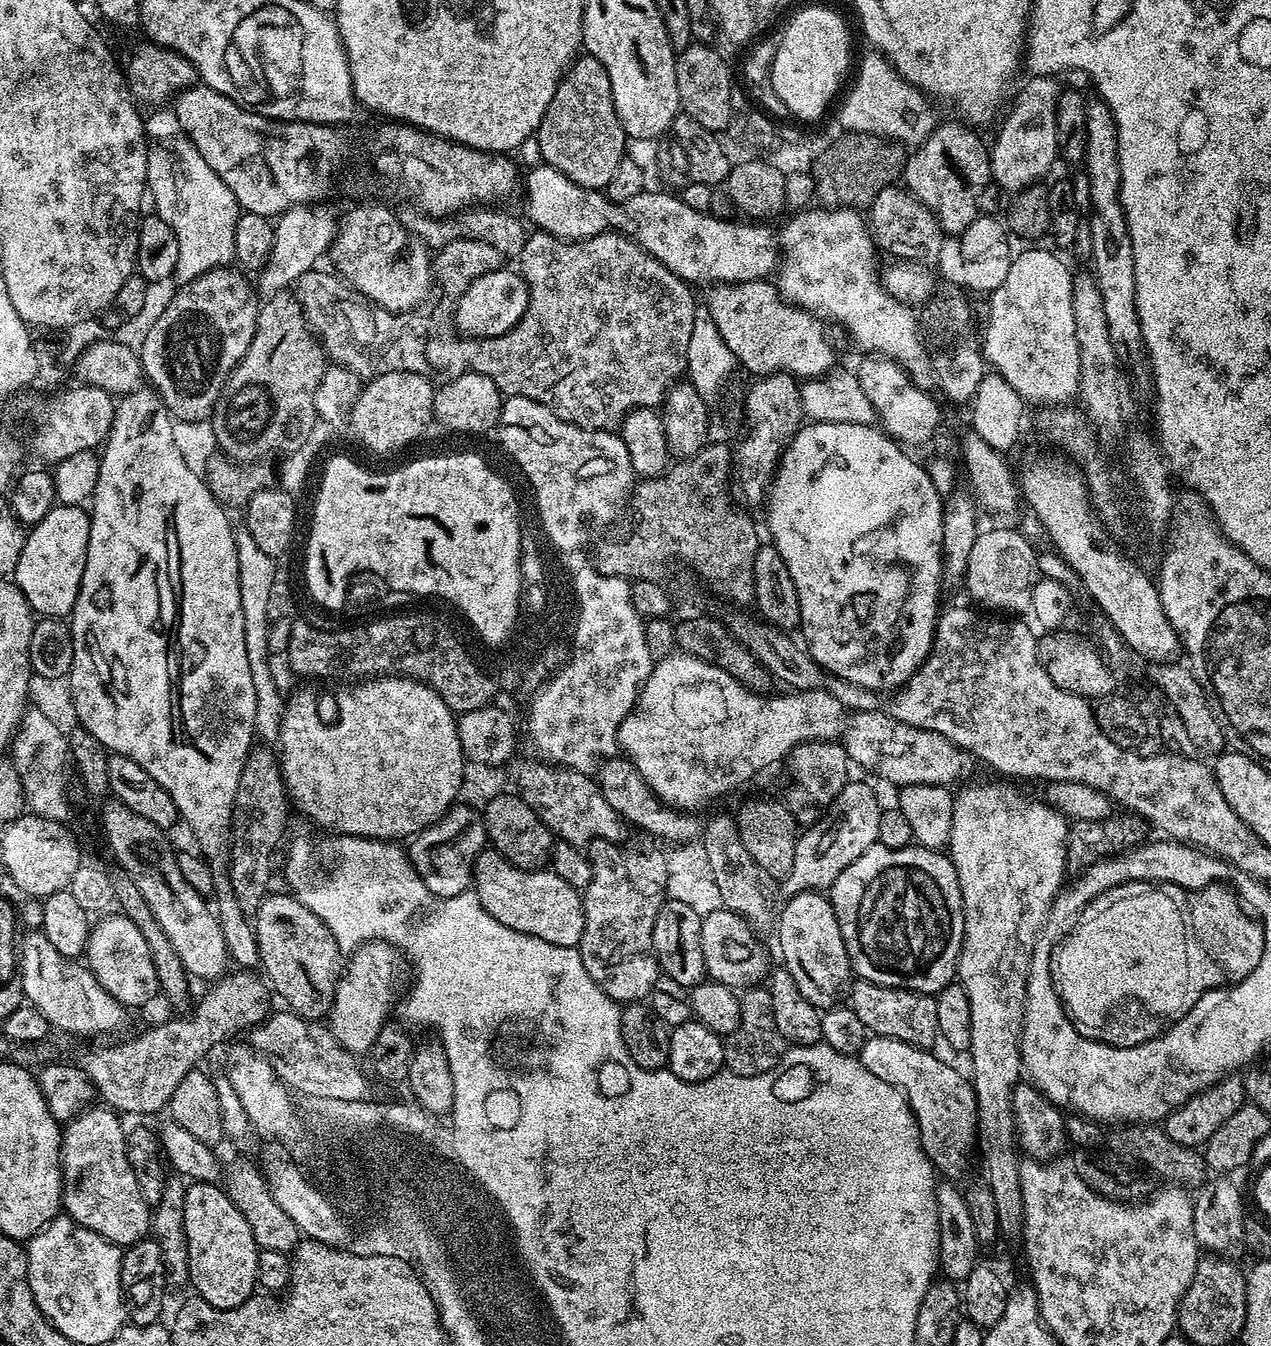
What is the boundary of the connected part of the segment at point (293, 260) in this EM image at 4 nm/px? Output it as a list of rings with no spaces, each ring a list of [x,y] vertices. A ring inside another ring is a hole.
[[[320,202],[315,206],[301,206],[291,208],[280,213],[274,224],[274,246],[270,250],[270,258],[265,262],[264,267],[259,269],[260,288],[258,284],[258,292],[261,297],[267,298],[273,296],[276,292],[282,292],[291,289],[295,285],[298,278],[302,278],[302,274],[313,271],[317,267],[316,264],[320,260],[320,255],[327,253],[332,245],[332,240],[336,237],[336,229],[338,227],[338,215],[332,208],[327,208],[327,203]]]

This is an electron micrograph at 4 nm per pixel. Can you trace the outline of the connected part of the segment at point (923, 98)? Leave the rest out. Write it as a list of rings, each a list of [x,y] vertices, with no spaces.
[[[875,50],[869,53],[861,62],[860,73],[840,108],[840,128],[844,132],[869,132],[903,146],[923,144],[938,123],[932,109],[933,101],[919,88],[903,80],[886,57]]]

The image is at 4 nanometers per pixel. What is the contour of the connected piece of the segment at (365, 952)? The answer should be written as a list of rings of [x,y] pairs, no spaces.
[[[368,940],[351,951],[349,962],[336,984],[335,1000],[326,1017],[326,1026],[336,1042],[355,1056],[371,1051],[374,1039],[384,1028],[387,1014],[396,996],[396,982],[402,974],[404,960],[393,944],[384,940]]]

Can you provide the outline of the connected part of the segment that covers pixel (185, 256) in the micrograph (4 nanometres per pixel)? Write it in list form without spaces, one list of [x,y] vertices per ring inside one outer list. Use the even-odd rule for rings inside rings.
[[[156,110],[144,121],[148,137],[147,191],[152,196],[155,215],[161,216],[174,230],[178,240],[178,262],[174,269],[177,285],[189,284],[211,268],[223,268],[235,261],[234,226],[241,214],[240,203],[230,194],[230,186],[206,166],[194,142],[182,130],[175,111]]]

